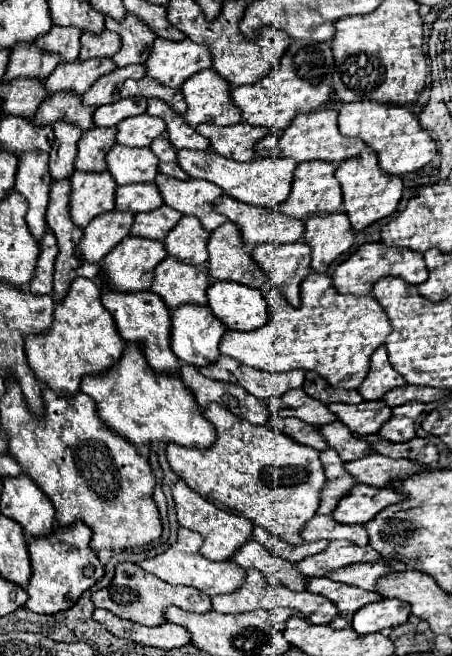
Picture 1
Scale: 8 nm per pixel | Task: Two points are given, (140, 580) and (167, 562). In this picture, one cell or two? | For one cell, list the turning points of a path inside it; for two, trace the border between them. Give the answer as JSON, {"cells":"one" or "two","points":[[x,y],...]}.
{"cells":"two","points":[[138,564],[144,571],[156,575],[156,577],[170,585],[193,587],[209,596]]}

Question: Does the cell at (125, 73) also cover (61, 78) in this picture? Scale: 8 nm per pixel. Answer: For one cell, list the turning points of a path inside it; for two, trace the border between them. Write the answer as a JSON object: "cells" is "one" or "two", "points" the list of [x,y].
{"cells":"two","points":[[82,96],[84,96],[86,91],[90,90],[90,87],[100,77],[111,73],[117,67]]}

